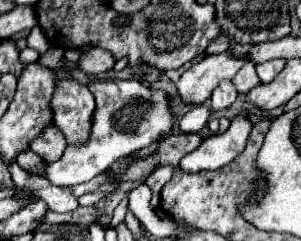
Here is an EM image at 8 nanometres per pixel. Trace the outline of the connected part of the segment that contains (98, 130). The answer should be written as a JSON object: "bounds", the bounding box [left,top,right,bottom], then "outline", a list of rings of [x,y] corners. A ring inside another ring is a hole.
{"bounds":[45,80,173,186],"outline":[[[93,80],[87,86],[97,102],[95,122],[89,142],[67,146],[57,162],[47,164],[45,178],[53,186],[75,186],[89,182],[97,174],[105,172],[115,160],[133,154],[139,148],[161,140],[173,126],[173,116],[169,112],[169,100],[163,90],[153,90],[143,86],[139,80]]]}

